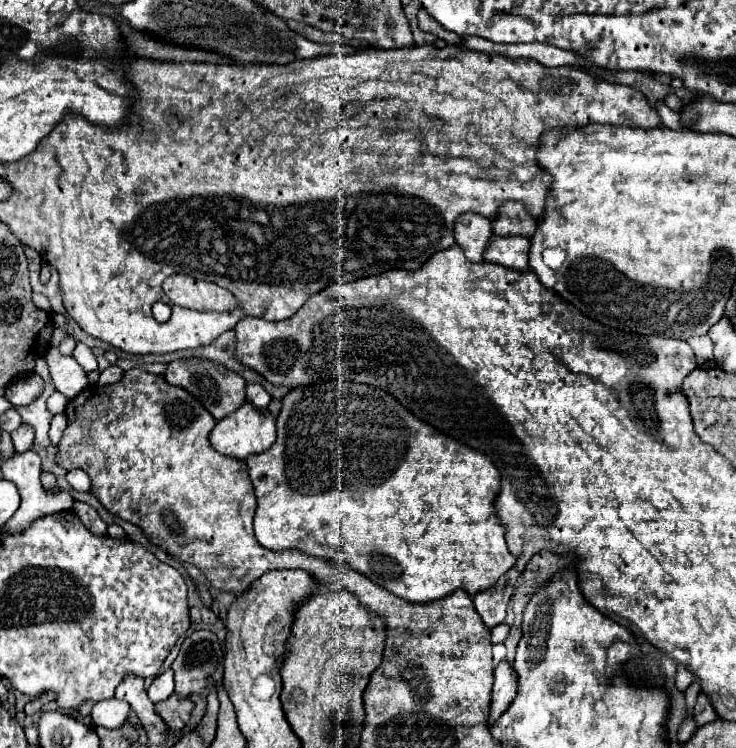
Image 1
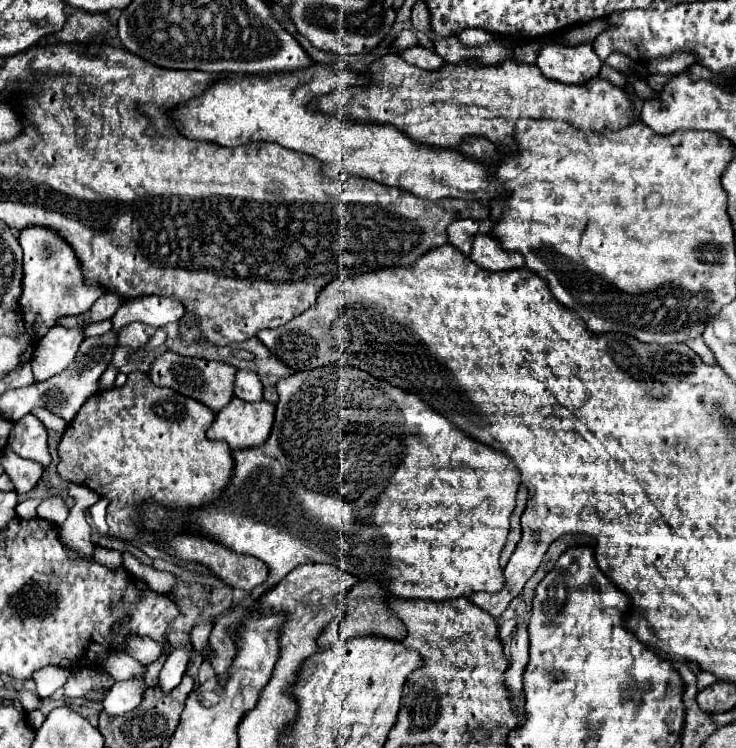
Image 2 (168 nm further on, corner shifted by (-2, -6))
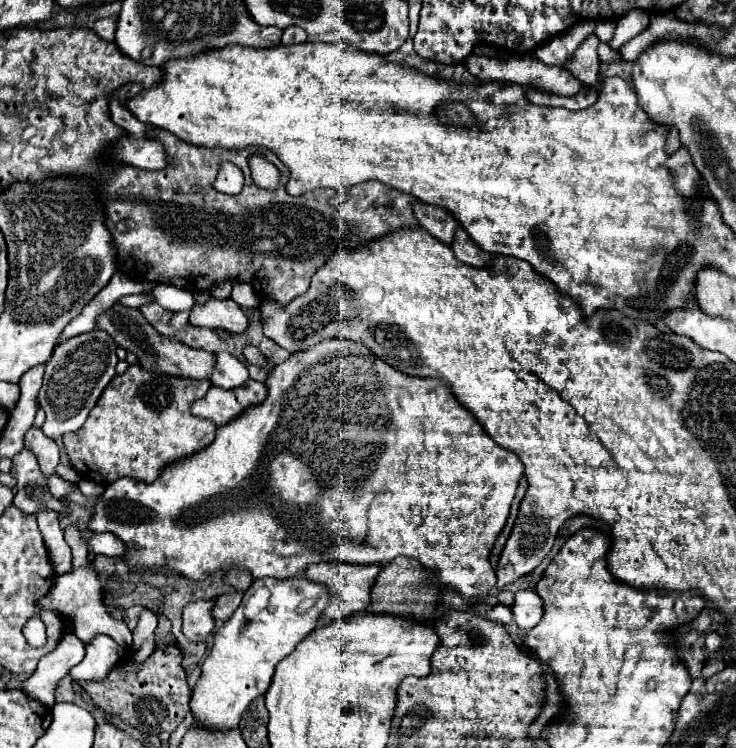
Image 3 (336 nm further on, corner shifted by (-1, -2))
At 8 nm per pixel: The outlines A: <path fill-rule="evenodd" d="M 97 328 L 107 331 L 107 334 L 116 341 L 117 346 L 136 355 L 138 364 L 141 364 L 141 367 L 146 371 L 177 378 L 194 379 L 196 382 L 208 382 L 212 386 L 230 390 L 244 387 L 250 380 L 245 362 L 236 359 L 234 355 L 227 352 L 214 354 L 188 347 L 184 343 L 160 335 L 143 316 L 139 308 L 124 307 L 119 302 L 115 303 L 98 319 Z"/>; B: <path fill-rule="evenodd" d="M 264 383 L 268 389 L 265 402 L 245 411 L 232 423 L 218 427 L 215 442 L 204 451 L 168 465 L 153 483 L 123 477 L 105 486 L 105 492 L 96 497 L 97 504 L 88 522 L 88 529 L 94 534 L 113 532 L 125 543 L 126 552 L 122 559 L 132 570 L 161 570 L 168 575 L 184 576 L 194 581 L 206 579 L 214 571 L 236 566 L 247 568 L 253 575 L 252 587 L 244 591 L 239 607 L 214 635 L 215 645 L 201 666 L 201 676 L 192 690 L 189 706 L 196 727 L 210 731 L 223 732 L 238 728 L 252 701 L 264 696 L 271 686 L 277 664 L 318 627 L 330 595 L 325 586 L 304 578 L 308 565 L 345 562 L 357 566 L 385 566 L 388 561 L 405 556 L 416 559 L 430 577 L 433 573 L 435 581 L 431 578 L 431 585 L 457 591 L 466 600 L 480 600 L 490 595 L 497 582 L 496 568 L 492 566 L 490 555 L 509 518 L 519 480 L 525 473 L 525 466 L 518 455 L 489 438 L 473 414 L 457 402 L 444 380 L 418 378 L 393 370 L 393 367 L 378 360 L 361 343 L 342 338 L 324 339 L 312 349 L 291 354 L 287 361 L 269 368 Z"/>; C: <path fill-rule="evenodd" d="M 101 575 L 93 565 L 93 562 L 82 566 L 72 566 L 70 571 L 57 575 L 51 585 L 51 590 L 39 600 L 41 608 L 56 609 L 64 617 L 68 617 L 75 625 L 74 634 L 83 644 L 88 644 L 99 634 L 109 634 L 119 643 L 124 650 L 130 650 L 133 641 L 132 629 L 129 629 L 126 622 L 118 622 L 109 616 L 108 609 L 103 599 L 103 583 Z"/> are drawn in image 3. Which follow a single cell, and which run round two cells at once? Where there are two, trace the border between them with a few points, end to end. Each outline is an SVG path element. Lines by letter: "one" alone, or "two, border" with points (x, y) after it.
A: two, border (215, 354), (215, 368), (211, 373), (211, 383)
B: two, border (303, 576), (281, 579), (271, 577), (254, 579)
C: one

